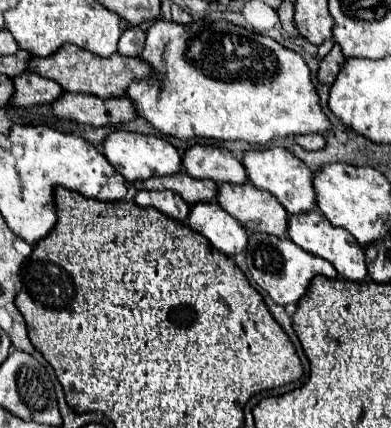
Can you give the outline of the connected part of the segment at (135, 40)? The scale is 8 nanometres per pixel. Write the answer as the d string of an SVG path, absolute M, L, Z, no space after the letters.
M128 28L120 38L118 52L124 56L138 56L142 54L144 44L146 44L146 32L142 32L140 28Z

